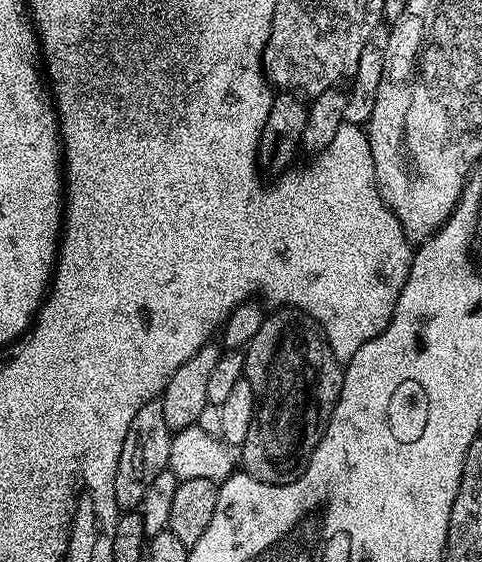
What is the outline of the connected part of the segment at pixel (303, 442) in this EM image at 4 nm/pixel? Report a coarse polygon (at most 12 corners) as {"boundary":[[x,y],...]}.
{"boundary":[[281,307],[249,340],[244,472],[286,485],[341,394],[321,326]]}

